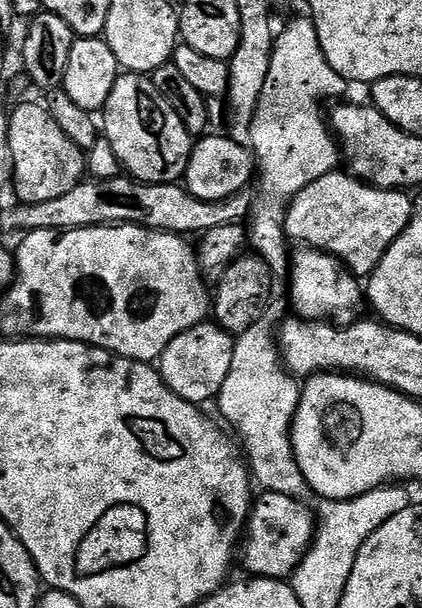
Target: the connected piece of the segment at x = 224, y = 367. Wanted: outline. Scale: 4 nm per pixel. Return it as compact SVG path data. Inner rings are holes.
M201 323L182 331L182 335L170 342L158 358L158 368L164 385L174 395L204 407L207 401L215 402L219 398L222 383L226 383L226 374L230 371L230 359L234 359L233 334L215 323Z

